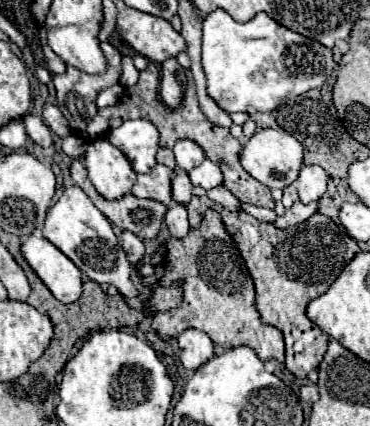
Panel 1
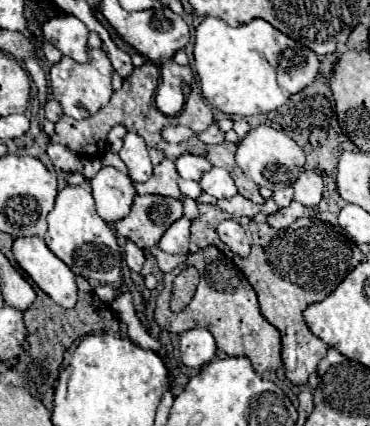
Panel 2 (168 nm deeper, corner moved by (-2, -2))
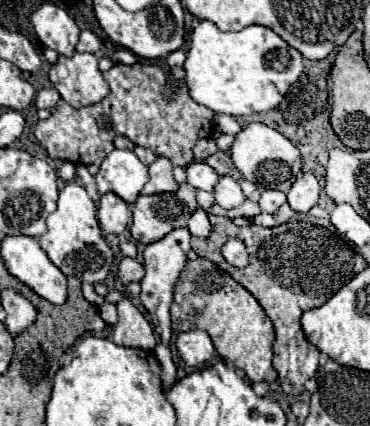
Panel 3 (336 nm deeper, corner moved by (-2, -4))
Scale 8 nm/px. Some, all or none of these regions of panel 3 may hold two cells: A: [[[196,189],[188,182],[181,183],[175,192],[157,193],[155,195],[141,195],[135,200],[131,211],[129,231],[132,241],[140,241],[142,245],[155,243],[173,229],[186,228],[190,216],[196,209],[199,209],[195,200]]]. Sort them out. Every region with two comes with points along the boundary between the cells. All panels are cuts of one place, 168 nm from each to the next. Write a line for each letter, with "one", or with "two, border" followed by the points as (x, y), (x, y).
A: one

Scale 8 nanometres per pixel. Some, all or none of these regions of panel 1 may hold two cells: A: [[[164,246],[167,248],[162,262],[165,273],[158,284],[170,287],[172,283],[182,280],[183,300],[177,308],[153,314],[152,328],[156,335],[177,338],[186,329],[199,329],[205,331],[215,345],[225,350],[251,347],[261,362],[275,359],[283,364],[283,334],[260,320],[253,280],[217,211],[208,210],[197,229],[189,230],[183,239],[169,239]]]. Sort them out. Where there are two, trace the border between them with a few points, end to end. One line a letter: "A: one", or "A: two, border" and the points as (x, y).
A: one

